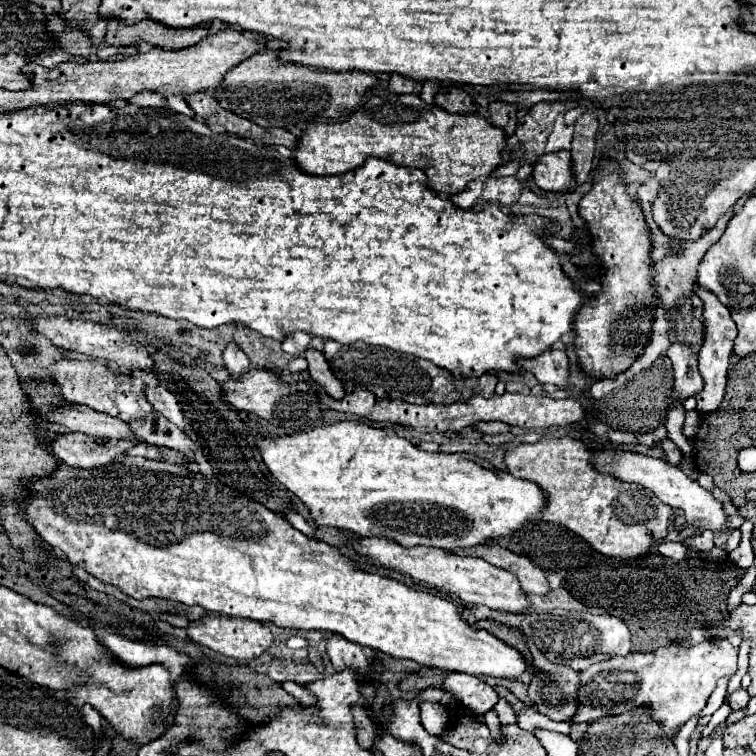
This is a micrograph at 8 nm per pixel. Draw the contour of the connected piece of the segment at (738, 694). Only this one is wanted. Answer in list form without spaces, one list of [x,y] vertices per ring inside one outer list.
[[[740,688],[730,696],[730,706],[732,706],[732,710],[738,710],[738,708],[744,708],[748,704],[748,700],[750,700],[748,692],[744,688]]]

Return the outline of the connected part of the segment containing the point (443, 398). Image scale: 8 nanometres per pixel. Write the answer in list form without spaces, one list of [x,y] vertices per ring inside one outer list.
[[[326,340],[324,354],[326,354],[326,360],[328,360],[334,376],[342,384],[368,388],[378,398],[406,400],[410,396],[410,400],[416,404],[422,404],[422,400],[424,400],[424,404],[426,402],[450,404],[456,400],[466,400],[474,394],[494,396],[494,388],[498,382],[496,374],[492,374],[492,372],[486,372],[486,376],[480,376],[480,378],[456,380],[446,370],[440,370],[432,362],[426,362],[426,360],[420,360],[420,358],[414,358],[408,354],[400,354],[400,352],[394,352],[388,348],[368,346],[364,342],[354,342],[350,346],[344,346],[344,344],[338,344],[334,340]]]

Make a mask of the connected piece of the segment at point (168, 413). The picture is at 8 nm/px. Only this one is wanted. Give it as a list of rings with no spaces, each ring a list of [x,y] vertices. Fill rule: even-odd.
[[[156,386],[156,388],[146,388],[146,398],[152,402],[154,410],[158,410],[160,414],[164,414],[164,418],[168,418],[172,424],[176,424],[182,432],[190,432],[192,426],[186,422],[178,402],[176,402],[176,396],[168,390],[164,390],[162,386]]]

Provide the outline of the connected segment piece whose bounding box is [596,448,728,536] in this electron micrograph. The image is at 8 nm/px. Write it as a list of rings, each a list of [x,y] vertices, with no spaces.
[[[598,448],[596,456],[596,468],[604,474],[612,474],[620,478],[622,482],[636,482],[644,488],[650,488],[664,504],[672,508],[684,510],[686,524],[690,526],[704,526],[712,530],[716,536],[720,536],[724,530],[728,530],[728,516],[724,512],[724,504],[714,498],[712,492],[704,490],[696,480],[688,478],[678,466],[668,464],[666,460],[644,456],[644,454],[632,454],[632,452],[616,452],[612,448]]]

